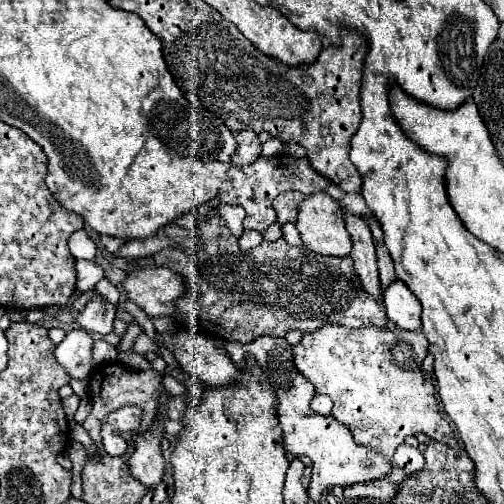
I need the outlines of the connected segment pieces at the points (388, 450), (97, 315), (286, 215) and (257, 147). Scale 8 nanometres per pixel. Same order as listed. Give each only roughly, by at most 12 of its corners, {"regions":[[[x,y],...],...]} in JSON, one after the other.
{"regions":[[[319,328],[295,368],[391,462],[345,500],[393,498],[411,434],[457,446],[417,332]],[[99,292],[87,302],[77,324],[109,334],[117,306]],[[287,192],[275,198],[277,222],[297,222],[301,192]],[[255,132],[237,134],[235,166],[253,164],[261,156]]]}

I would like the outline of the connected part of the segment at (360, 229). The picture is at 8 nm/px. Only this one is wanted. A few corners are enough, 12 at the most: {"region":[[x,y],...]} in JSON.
{"region":[[345,206],[351,258],[363,290],[383,300],[375,244],[367,224]]}

